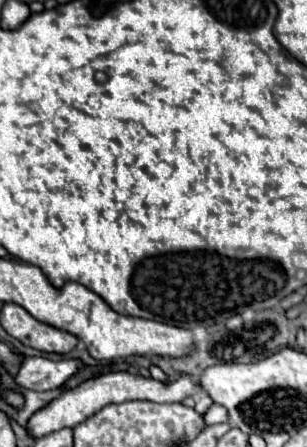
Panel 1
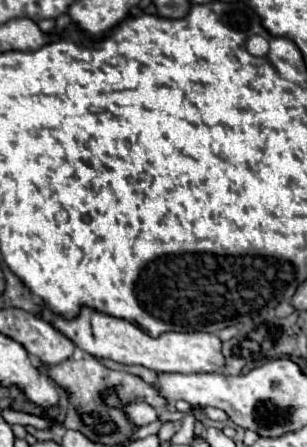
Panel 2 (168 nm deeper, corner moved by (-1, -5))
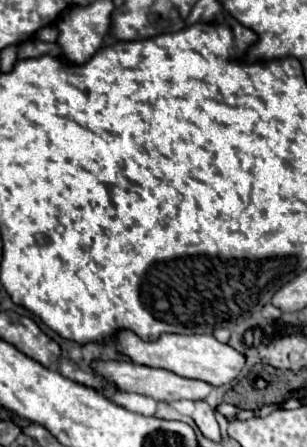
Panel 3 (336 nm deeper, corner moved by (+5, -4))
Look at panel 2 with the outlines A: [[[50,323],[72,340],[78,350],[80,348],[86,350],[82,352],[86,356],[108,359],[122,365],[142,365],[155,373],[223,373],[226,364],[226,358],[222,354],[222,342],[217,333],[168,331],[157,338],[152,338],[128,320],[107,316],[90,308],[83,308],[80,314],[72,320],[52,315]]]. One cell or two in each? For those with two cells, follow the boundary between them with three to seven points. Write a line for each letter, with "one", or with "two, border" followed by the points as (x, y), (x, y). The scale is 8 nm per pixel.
A: one

